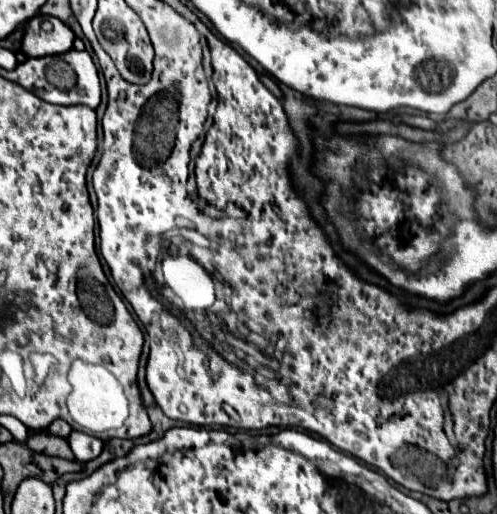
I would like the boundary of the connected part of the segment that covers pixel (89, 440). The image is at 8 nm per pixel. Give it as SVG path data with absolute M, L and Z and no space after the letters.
M72 430L68 437L68 444L78 462L94 460L102 452L102 440L78 430Z

